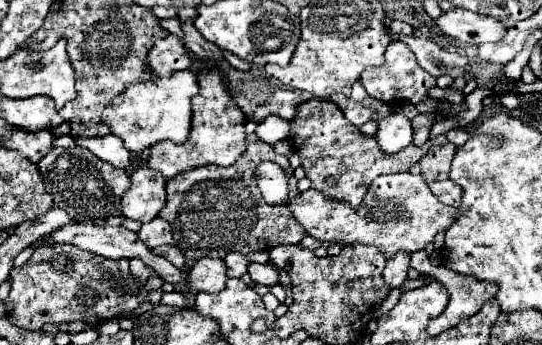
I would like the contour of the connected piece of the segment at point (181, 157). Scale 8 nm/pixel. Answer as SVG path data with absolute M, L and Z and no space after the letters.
M203 63L193 69L197 71L199 95L193 99L193 117L191 117L191 133L183 145L175 143L157 143L151 147L151 157L147 167L161 171L167 179L177 173L217 163L217 165L233 165L237 157L245 151L245 117L239 113L237 105L231 105L231 97L227 97L227 85L223 85L223 77L219 73L205 73Z

